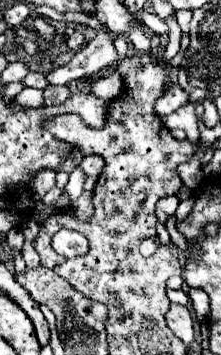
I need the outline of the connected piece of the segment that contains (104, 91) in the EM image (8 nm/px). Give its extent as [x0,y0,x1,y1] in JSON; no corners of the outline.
[90,76,122,100]

